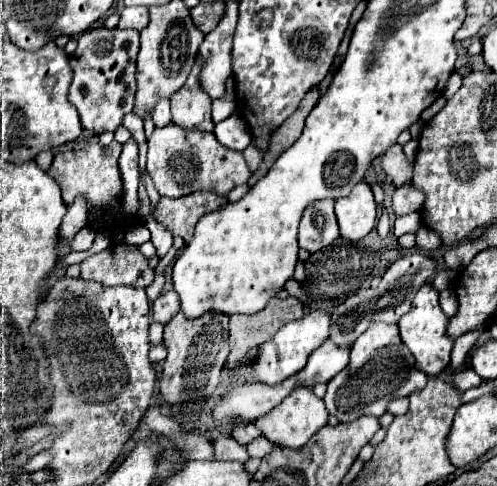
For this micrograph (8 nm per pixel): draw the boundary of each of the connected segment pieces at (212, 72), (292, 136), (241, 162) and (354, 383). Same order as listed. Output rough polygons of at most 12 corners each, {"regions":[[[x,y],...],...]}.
{"regions":[[[227,1],[221,23],[205,35],[199,85],[225,93],[233,75],[231,49],[237,3]],[[319,89],[303,97],[299,109],[273,133],[271,147],[253,185],[271,169],[287,147],[299,139],[305,117],[319,101]],[[173,123],[153,131],[159,195],[227,195],[251,175],[241,151]],[[377,323],[327,383],[341,423],[427,385],[397,325]]]}

